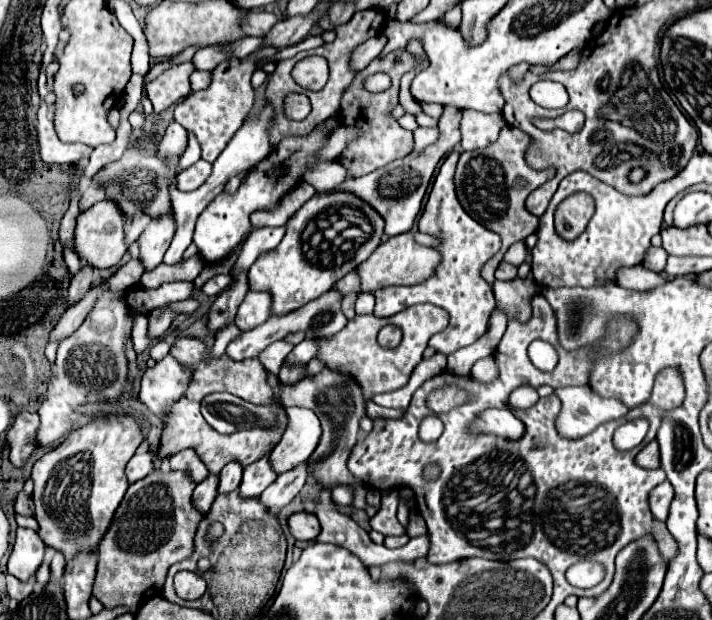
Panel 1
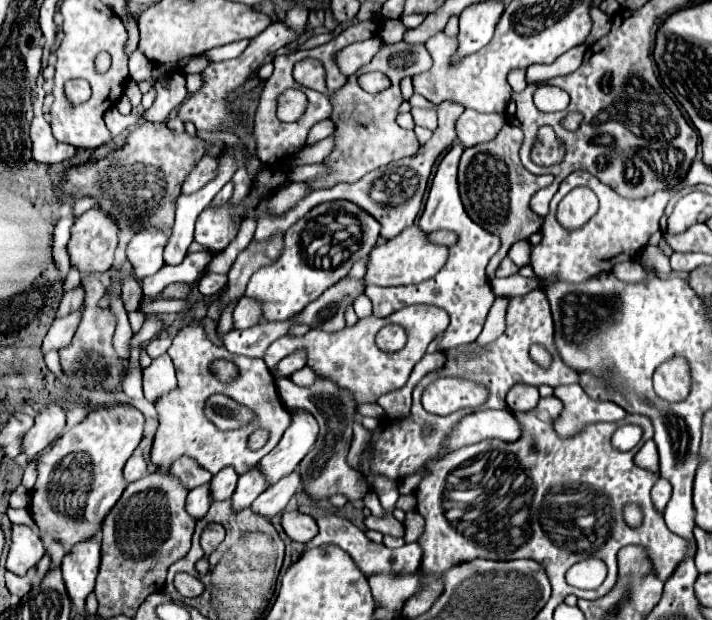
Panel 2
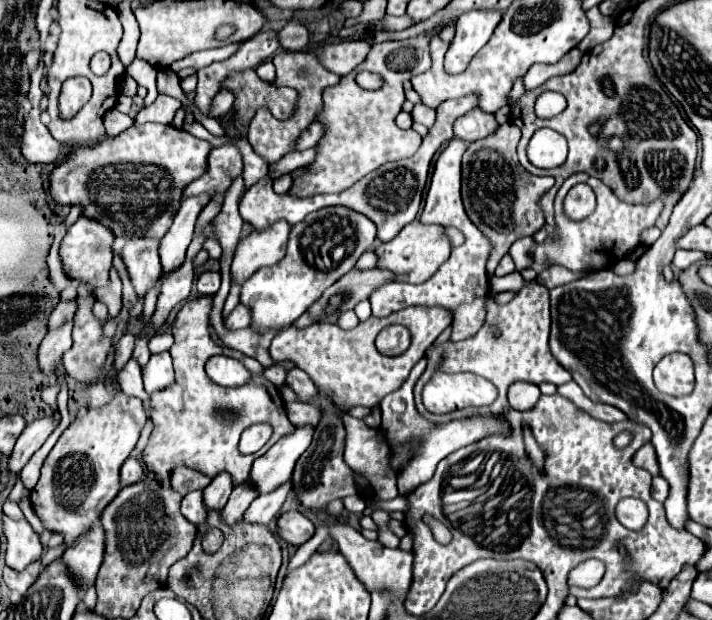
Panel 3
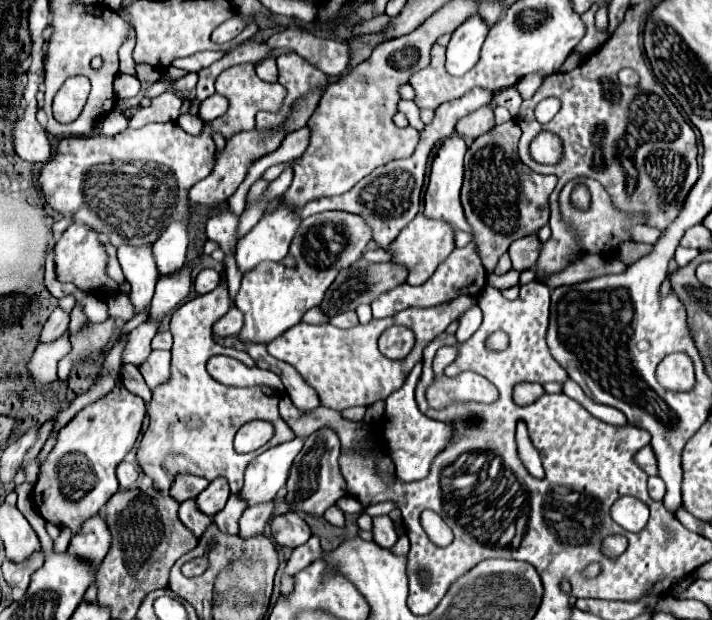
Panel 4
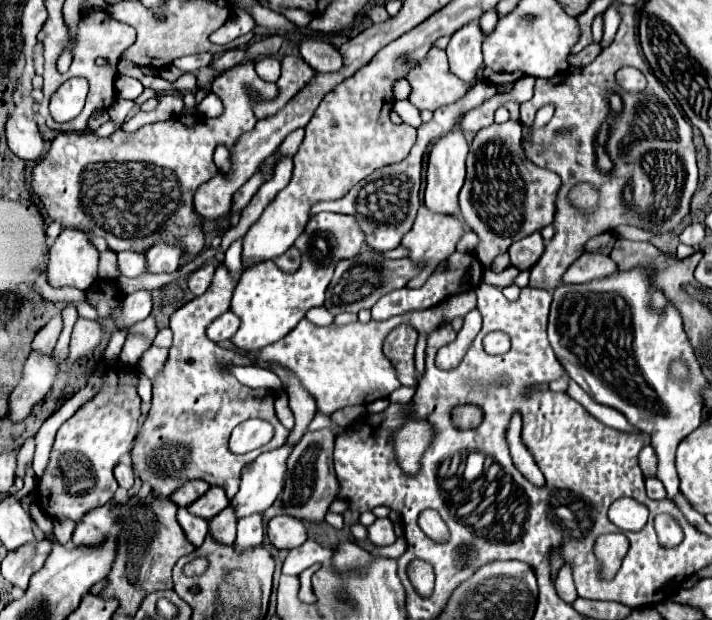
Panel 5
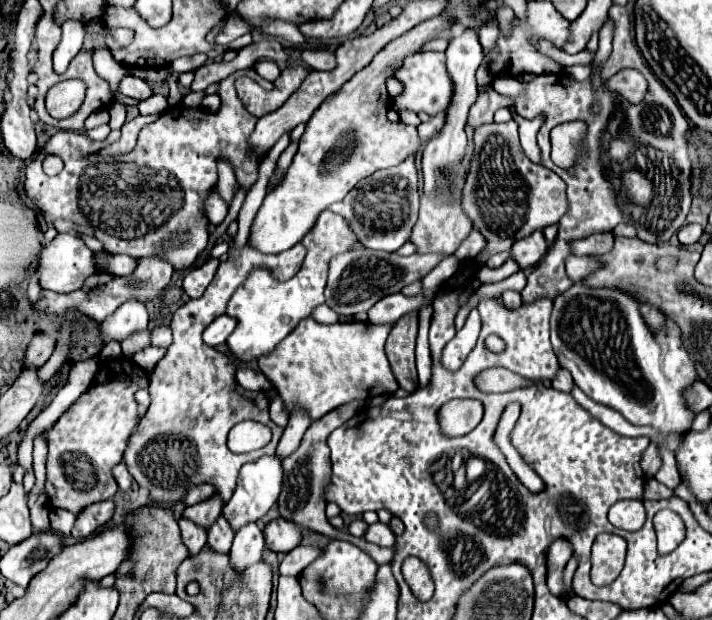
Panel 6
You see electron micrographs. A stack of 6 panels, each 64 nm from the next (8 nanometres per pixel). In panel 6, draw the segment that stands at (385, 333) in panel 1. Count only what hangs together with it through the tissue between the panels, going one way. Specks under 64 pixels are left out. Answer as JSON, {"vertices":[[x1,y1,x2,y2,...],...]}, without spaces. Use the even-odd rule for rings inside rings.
{"vertices":[[408,312,400,320,394,322,388,340,386,340,386,356,392,366,392,374,402,390,414,392,418,386,414,348,418,334,418,312]]}

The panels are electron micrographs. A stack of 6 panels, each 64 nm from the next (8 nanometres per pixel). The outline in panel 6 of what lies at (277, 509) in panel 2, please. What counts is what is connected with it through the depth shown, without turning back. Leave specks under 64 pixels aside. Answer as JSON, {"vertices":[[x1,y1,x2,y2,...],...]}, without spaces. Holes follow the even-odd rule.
{"vertices":[[246,524,244,528,236,532,232,548,230,548,232,570,242,574,246,568,262,560,262,550,264,550,262,530,258,528,258,524]]}

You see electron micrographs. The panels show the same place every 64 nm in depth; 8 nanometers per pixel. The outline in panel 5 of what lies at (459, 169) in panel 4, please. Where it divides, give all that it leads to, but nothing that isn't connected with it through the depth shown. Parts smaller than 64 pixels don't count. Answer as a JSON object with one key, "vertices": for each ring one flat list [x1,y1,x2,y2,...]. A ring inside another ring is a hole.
{"vertices":[[462,118,456,122,456,126,448,134,438,138,430,146,428,166,426,166,426,198,424,198,426,206,434,212,444,212,444,214,454,214,454,216,460,216,458,192,464,184,464,174,466,174,464,162,466,162,466,154,468,154,468,144,460,130,460,122,462,122]]}

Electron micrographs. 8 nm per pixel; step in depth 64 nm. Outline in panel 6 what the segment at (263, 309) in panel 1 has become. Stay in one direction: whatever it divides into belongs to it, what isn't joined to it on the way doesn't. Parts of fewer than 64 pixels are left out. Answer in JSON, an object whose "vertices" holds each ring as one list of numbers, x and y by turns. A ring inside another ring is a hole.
{"vertices":[[222,314,222,316,218,316,206,330,204,330,204,342,208,344,208,346,218,346,218,344,224,344,226,342,226,338,232,334,232,330,236,328,234,326,236,324,236,320,232,320,230,316,226,316,226,314]]}

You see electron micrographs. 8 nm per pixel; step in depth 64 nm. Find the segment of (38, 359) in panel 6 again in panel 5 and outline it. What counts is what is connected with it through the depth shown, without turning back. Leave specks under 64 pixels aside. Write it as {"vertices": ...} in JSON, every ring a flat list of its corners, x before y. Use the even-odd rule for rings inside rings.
{"vertices":[[54,316,38,334,36,338,32,340,32,352,42,352,42,354,50,354,56,340,58,340,58,334,62,330,62,316]]}

